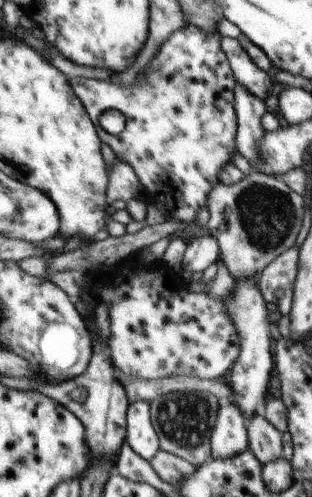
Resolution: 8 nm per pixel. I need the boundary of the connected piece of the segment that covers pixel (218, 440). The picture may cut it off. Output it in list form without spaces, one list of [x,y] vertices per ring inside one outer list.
[[[231,401],[223,402],[218,409],[218,421],[212,431],[212,456],[214,459],[232,459],[249,449],[248,420],[243,411]]]

